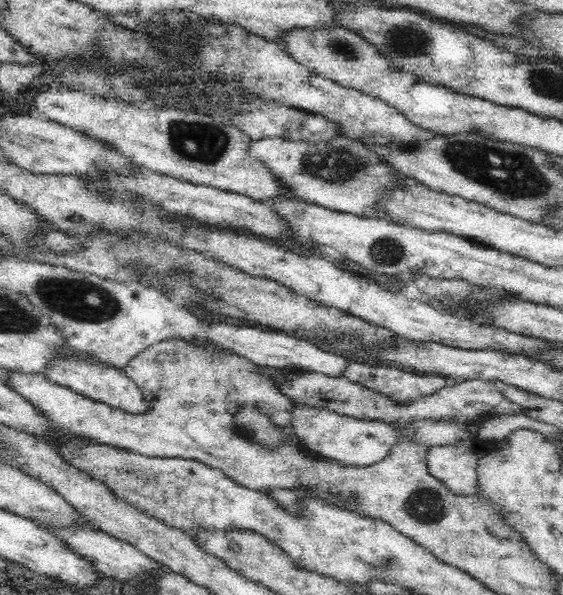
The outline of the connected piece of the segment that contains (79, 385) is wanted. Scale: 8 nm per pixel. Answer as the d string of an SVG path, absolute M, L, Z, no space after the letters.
M60 357L55 361L55 367L46 373L52 384L68 388L80 396L86 397L94 402L104 403L110 407L120 409L125 413L143 415L152 411L151 401L146 401L146 395L138 389L138 385L127 377L126 373L109 365L92 364L92 362L76 362L67 360L60 362Z

